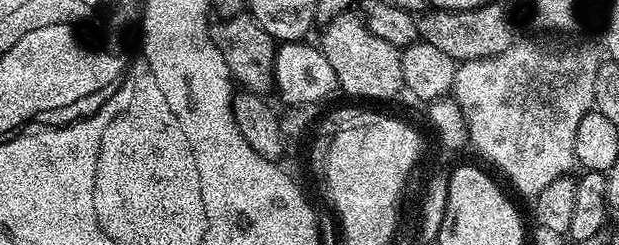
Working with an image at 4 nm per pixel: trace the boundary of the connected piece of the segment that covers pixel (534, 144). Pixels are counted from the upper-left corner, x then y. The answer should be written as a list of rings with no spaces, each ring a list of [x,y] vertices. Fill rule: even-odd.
[[[532,39],[514,41],[510,49],[498,53],[489,59],[471,59],[465,63],[459,64],[456,68],[456,85],[454,88],[454,98],[456,103],[462,109],[466,117],[468,126],[468,143],[476,146],[476,151],[484,159],[489,159],[502,174],[508,175],[508,179],[524,195],[535,197],[550,185],[560,175],[569,174],[574,167],[574,133],[578,133],[578,121],[582,121],[585,113],[593,110],[596,98],[594,97],[594,85],[596,84],[596,75],[600,71],[602,55],[600,56],[590,44],[584,43],[581,47],[547,47],[544,43],[535,43]]]

